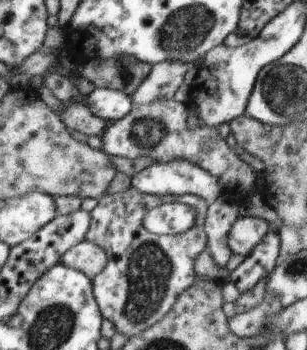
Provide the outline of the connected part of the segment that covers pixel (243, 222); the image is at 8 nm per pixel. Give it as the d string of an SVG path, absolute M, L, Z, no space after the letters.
M237 216L229 234L227 244L231 254L235 256L249 256L259 240L270 231L271 222L259 217Z

